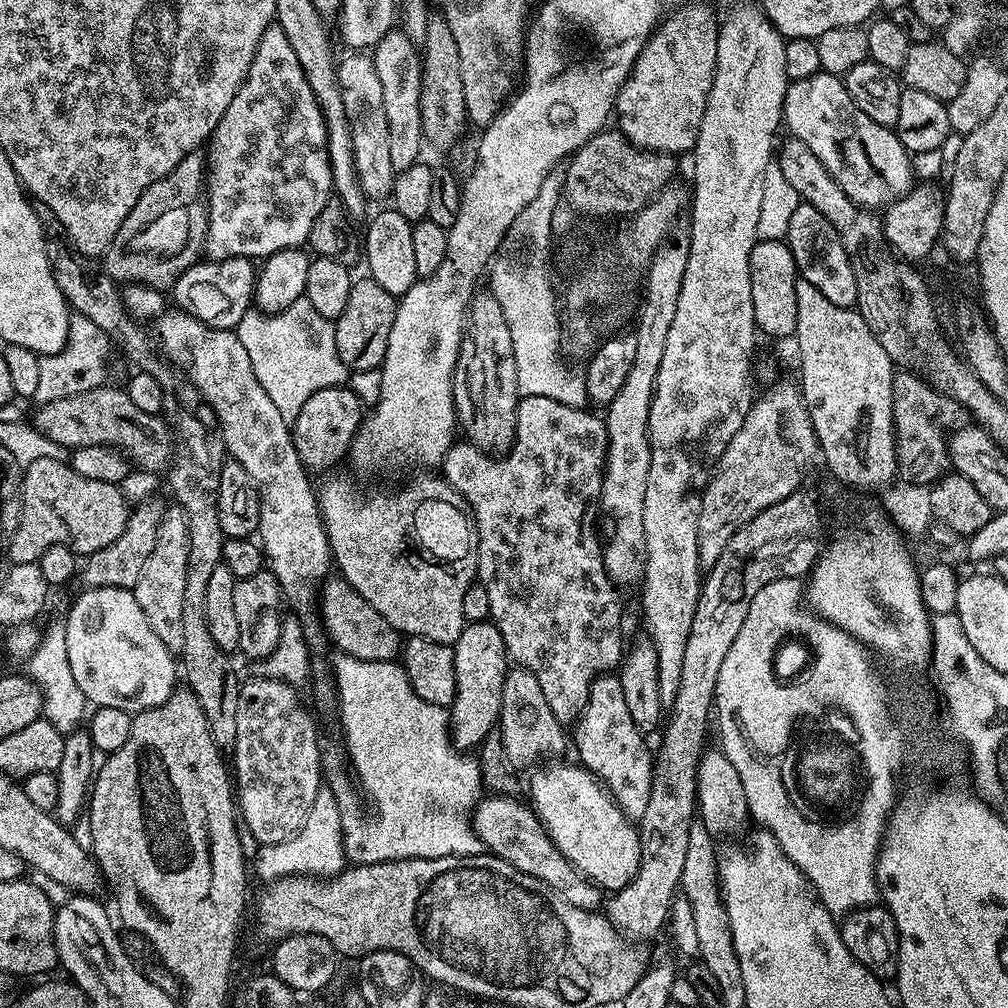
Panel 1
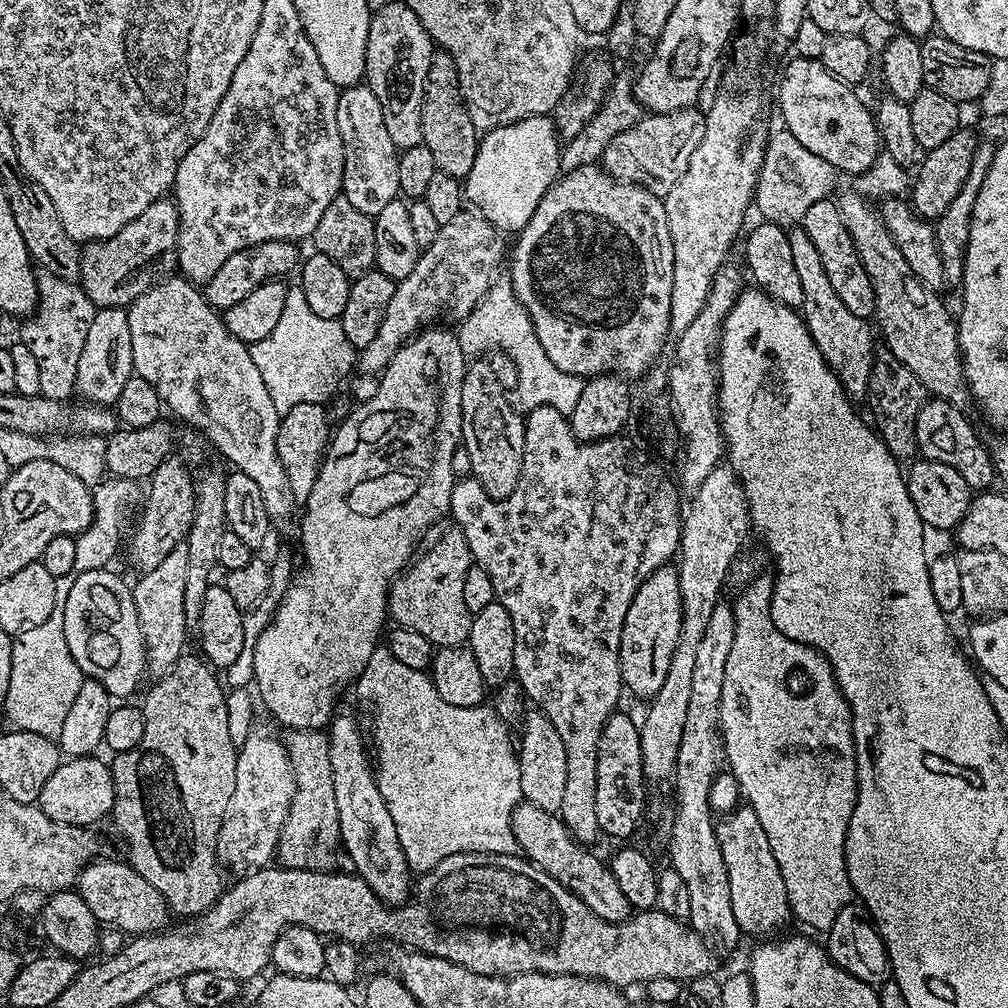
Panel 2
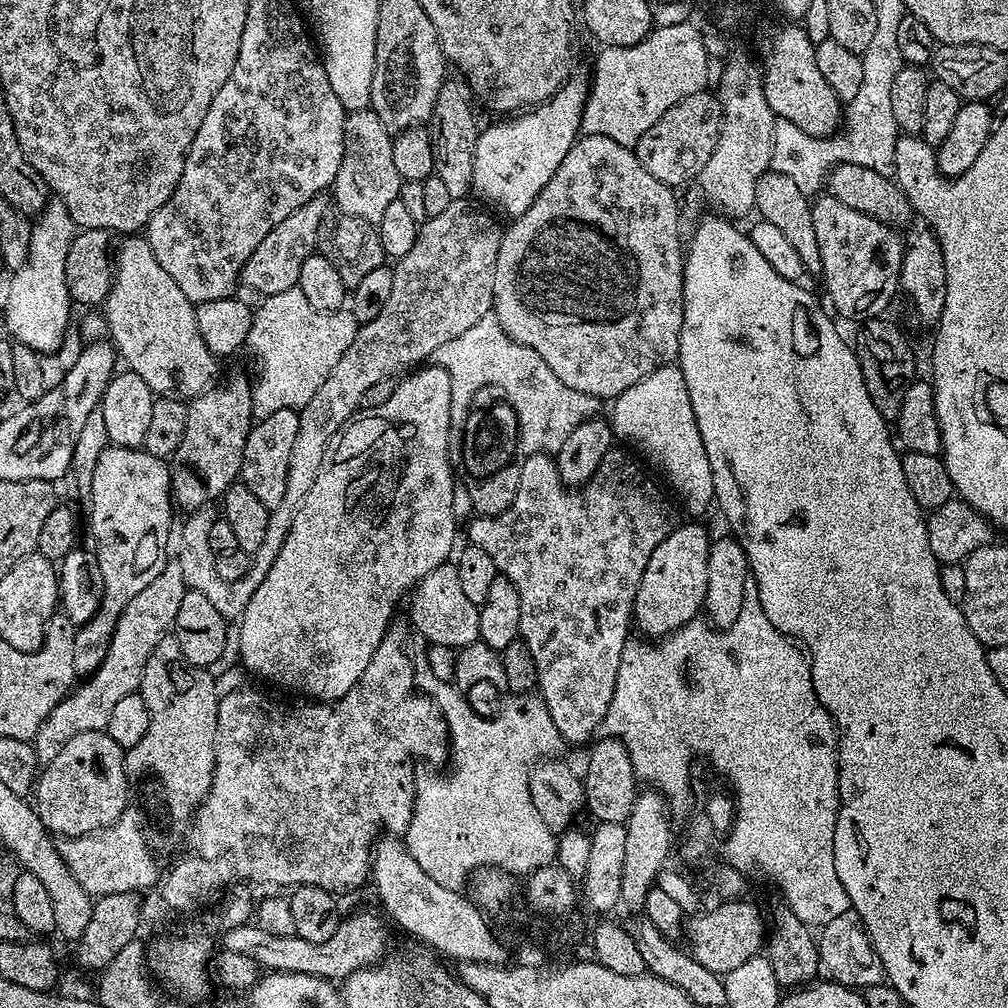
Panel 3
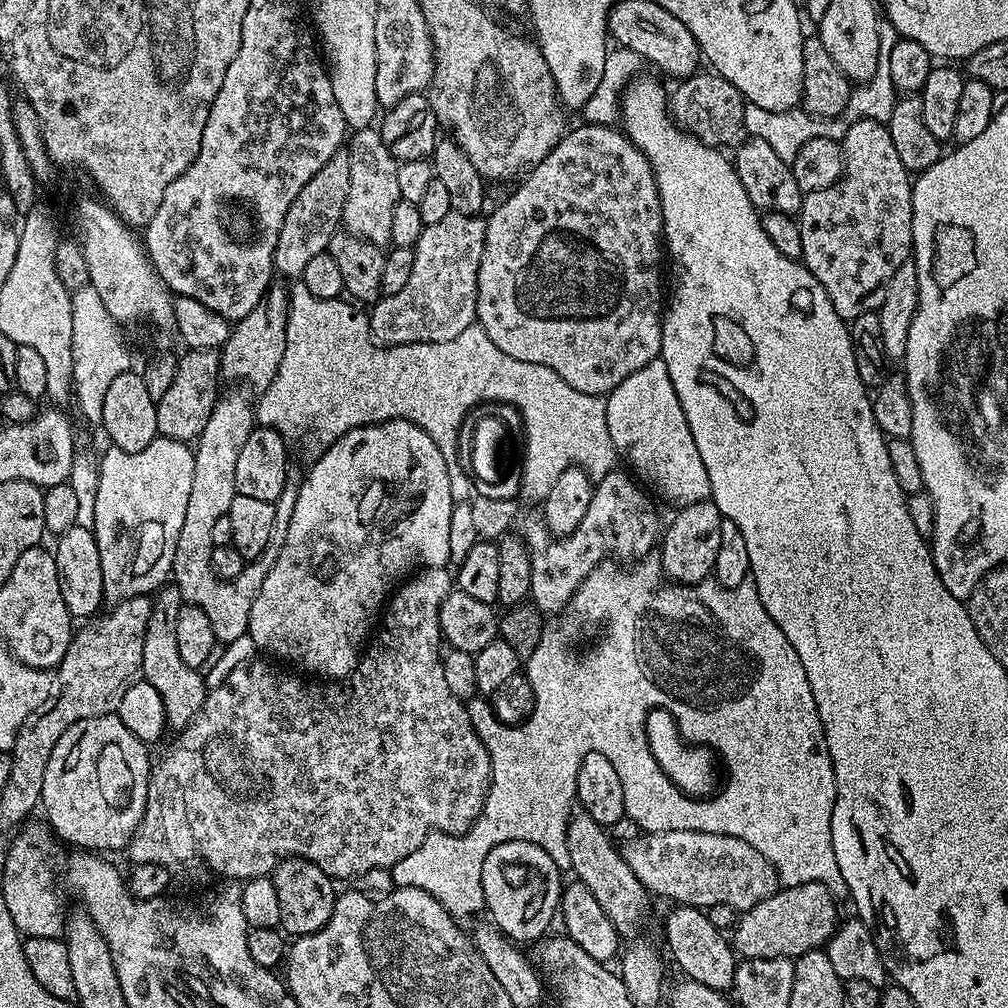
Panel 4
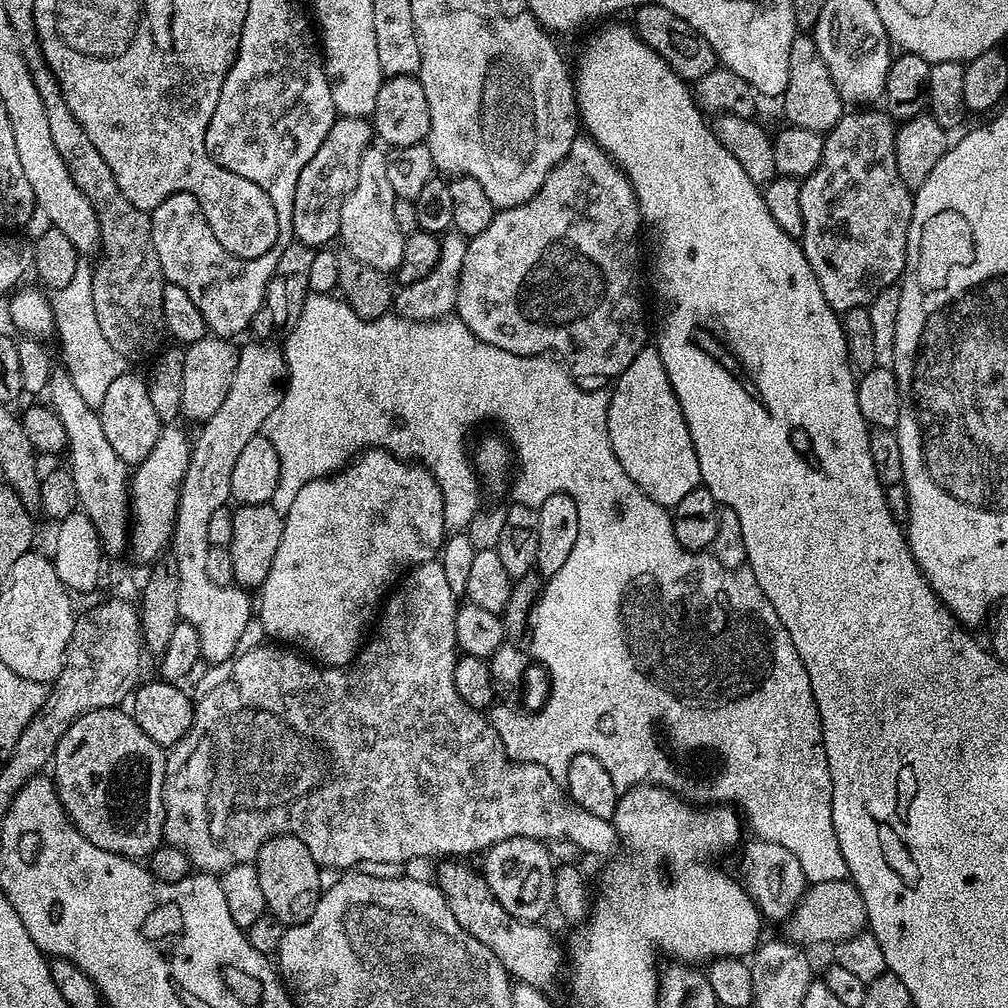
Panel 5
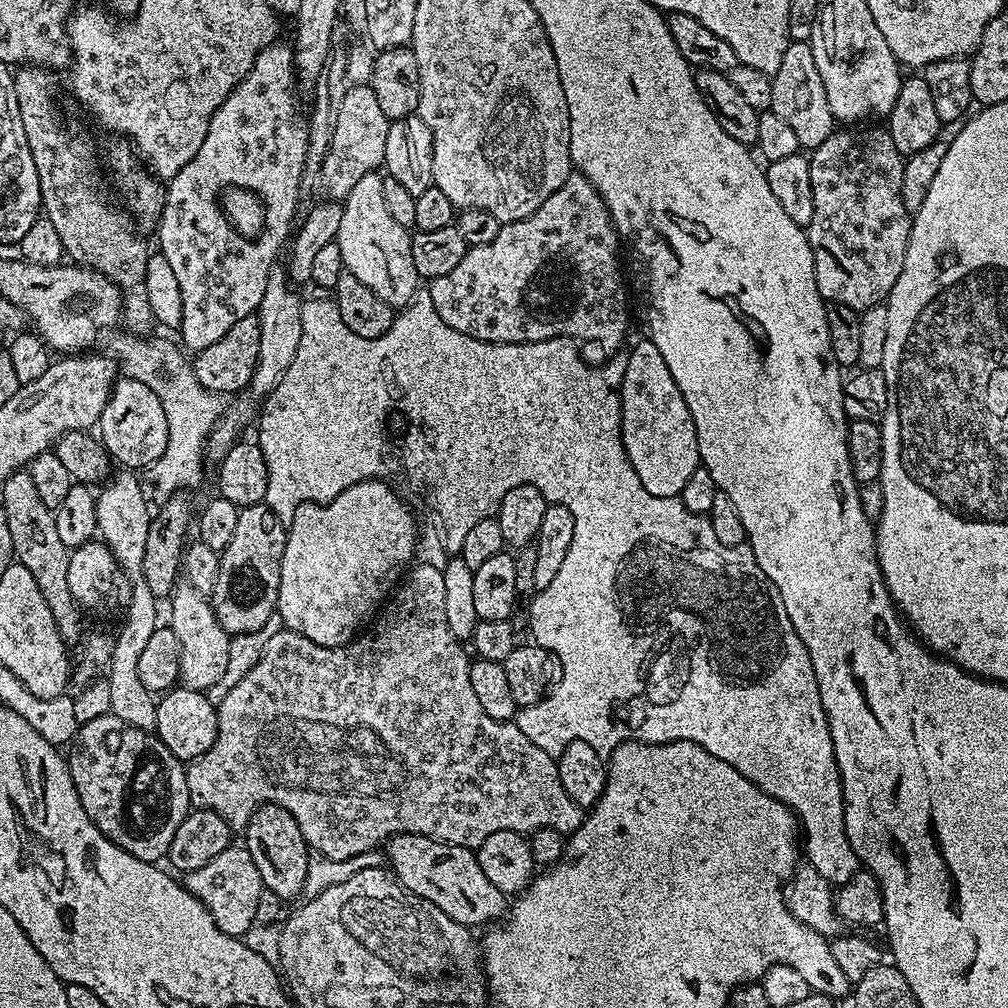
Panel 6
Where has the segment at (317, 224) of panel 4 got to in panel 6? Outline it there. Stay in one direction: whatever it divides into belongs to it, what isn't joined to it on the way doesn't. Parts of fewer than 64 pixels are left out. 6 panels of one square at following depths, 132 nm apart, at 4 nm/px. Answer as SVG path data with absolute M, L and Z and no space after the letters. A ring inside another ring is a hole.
M349 86L342 98L342 106L338 106L334 134L326 150L326 158L320 163L318 183L324 187L323 195L327 199L343 202L365 174L375 172L383 165L389 123L386 114L382 114L382 105L371 86Z

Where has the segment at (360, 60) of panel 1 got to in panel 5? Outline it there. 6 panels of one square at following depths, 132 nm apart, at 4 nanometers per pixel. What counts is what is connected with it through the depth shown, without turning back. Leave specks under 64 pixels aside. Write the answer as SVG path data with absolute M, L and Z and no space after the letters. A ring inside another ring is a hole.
M370 146L366 154L362 154L362 166L358 166L358 186L346 198L346 206L342 206L342 222L339 239L344 240L343 247L354 258L366 262L366 266L374 266L380 272L395 273L402 262L402 246L404 235L398 230L398 221L394 218L394 186L390 186L390 178L386 171L388 152L383 147Z

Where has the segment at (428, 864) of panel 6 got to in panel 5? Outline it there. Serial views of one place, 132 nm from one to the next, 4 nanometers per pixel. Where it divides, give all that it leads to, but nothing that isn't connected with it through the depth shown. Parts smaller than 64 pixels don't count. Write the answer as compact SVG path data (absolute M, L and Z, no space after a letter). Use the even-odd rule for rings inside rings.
M444 862L444 864L435 869L434 883L437 888L443 892L446 902L450 906L450 914L454 914L458 926L462 926L462 930L466 930L466 934L470 934L474 938L478 938L478 942L482 942L482 946L486 946L490 950L490 954L494 954L494 958L498 958L498 962L508 972L509 977L513 981L529 984L541 990L548 990L548 987L556 980L556 975L560 972L560 967L565 967L566 952L560 944L543 928L543 923L533 922L530 920L519 920L510 914L506 914L506 910L502 910L502 902L498 902L498 898L494 898L494 894L490 890L490 886L484 881L483 875L479 871L476 872L472 868L467 868L464 862Z

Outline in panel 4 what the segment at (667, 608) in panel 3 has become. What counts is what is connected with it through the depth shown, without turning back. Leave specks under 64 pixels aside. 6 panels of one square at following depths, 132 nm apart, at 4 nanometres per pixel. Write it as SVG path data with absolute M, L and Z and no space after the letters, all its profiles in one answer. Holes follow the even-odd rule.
M709 499L681 508L675 515L676 518L669 526L667 523L658 548L661 568L665 577L675 583L699 584L712 573L714 559L718 554L723 516Z

